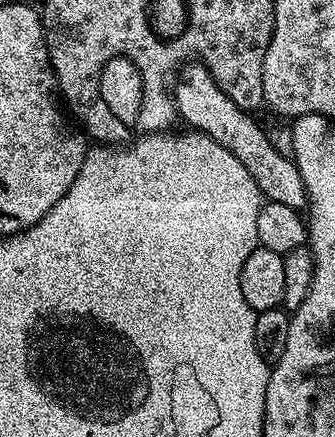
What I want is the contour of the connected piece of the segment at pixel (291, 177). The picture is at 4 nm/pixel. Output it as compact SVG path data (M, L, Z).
M186 62L181 65L180 71L172 85L174 107L177 115L187 120L189 127L196 132L204 132L212 142L224 146L252 174L256 186L261 190L263 197L272 202L284 202L284 206L292 206L299 210L307 207L306 186L300 170L290 156L280 154L276 150L273 139L253 120L251 113L236 106L224 90L212 78L212 74L201 62Z

